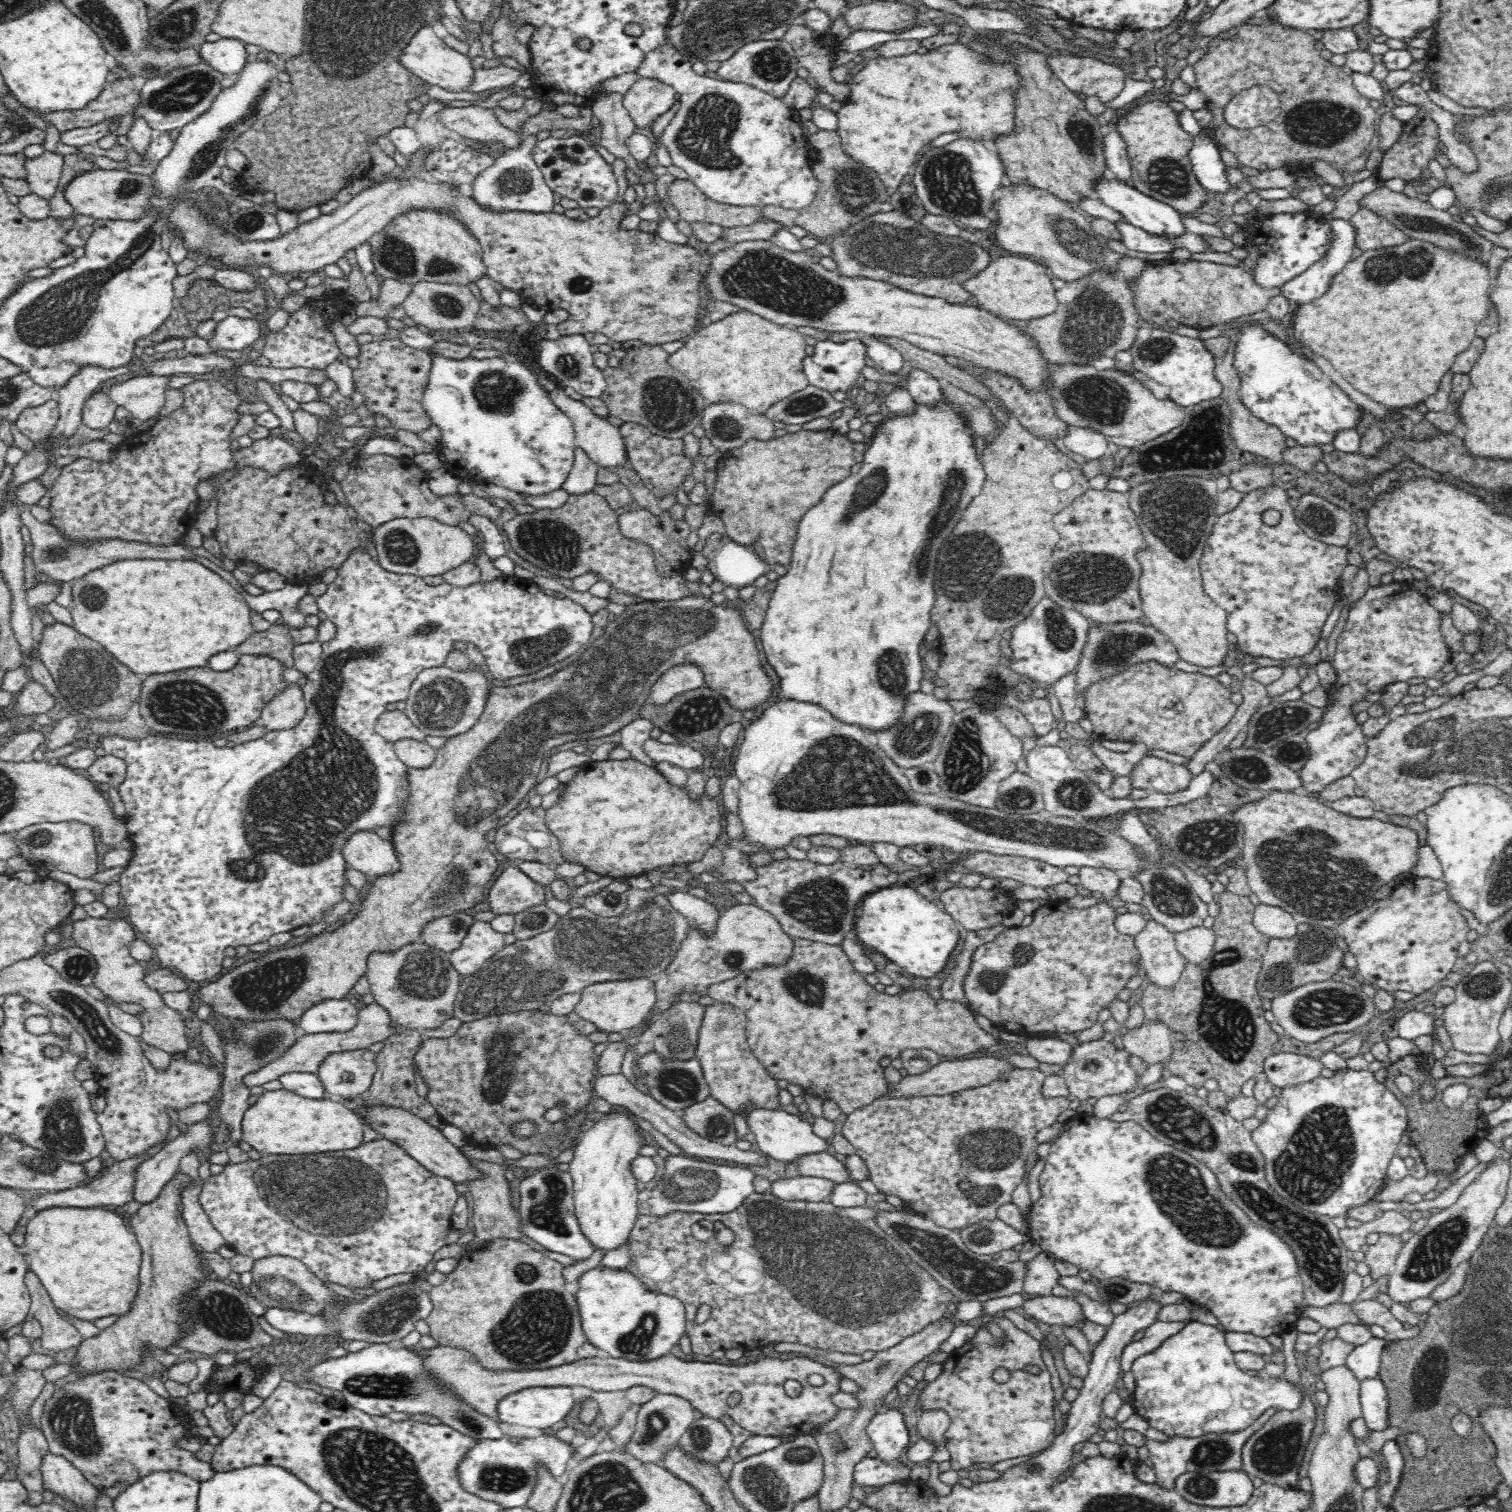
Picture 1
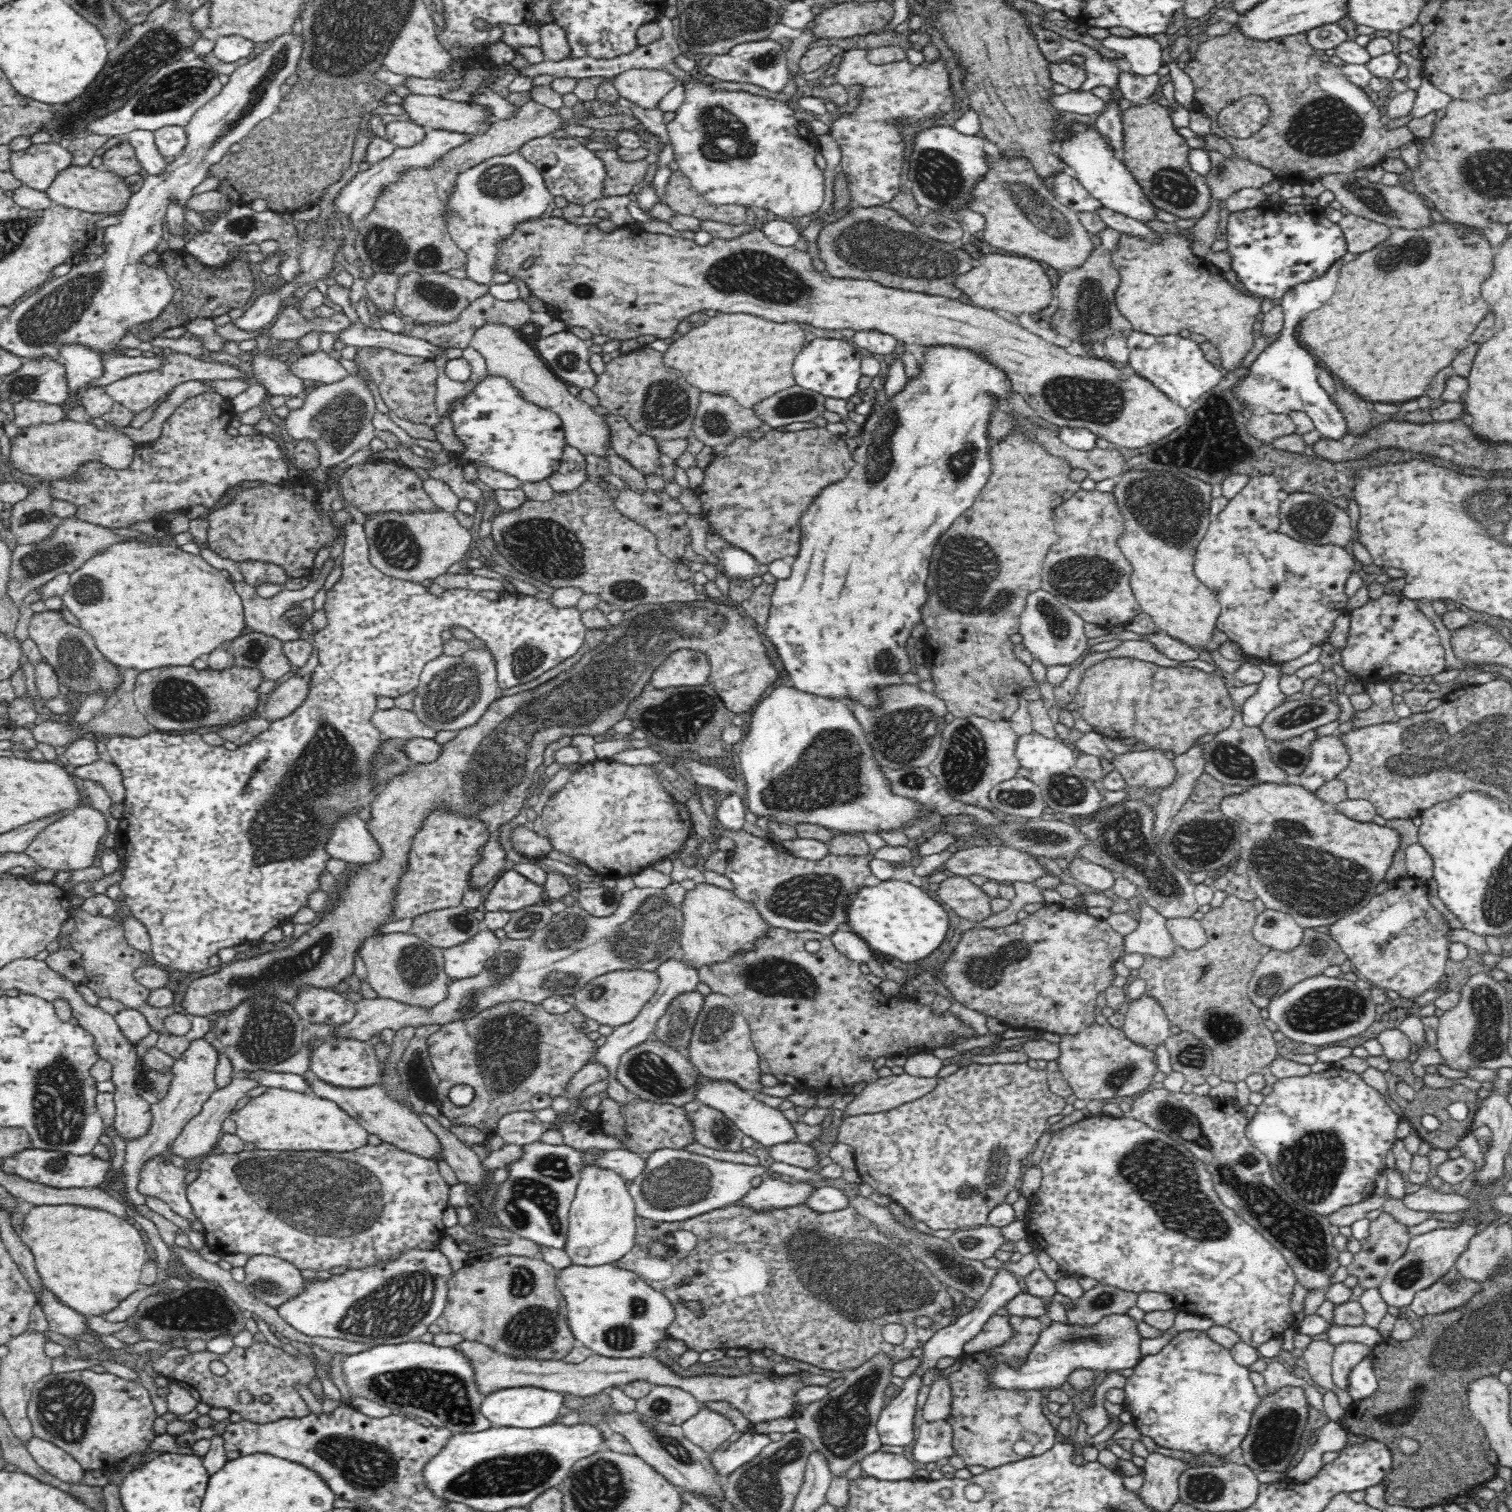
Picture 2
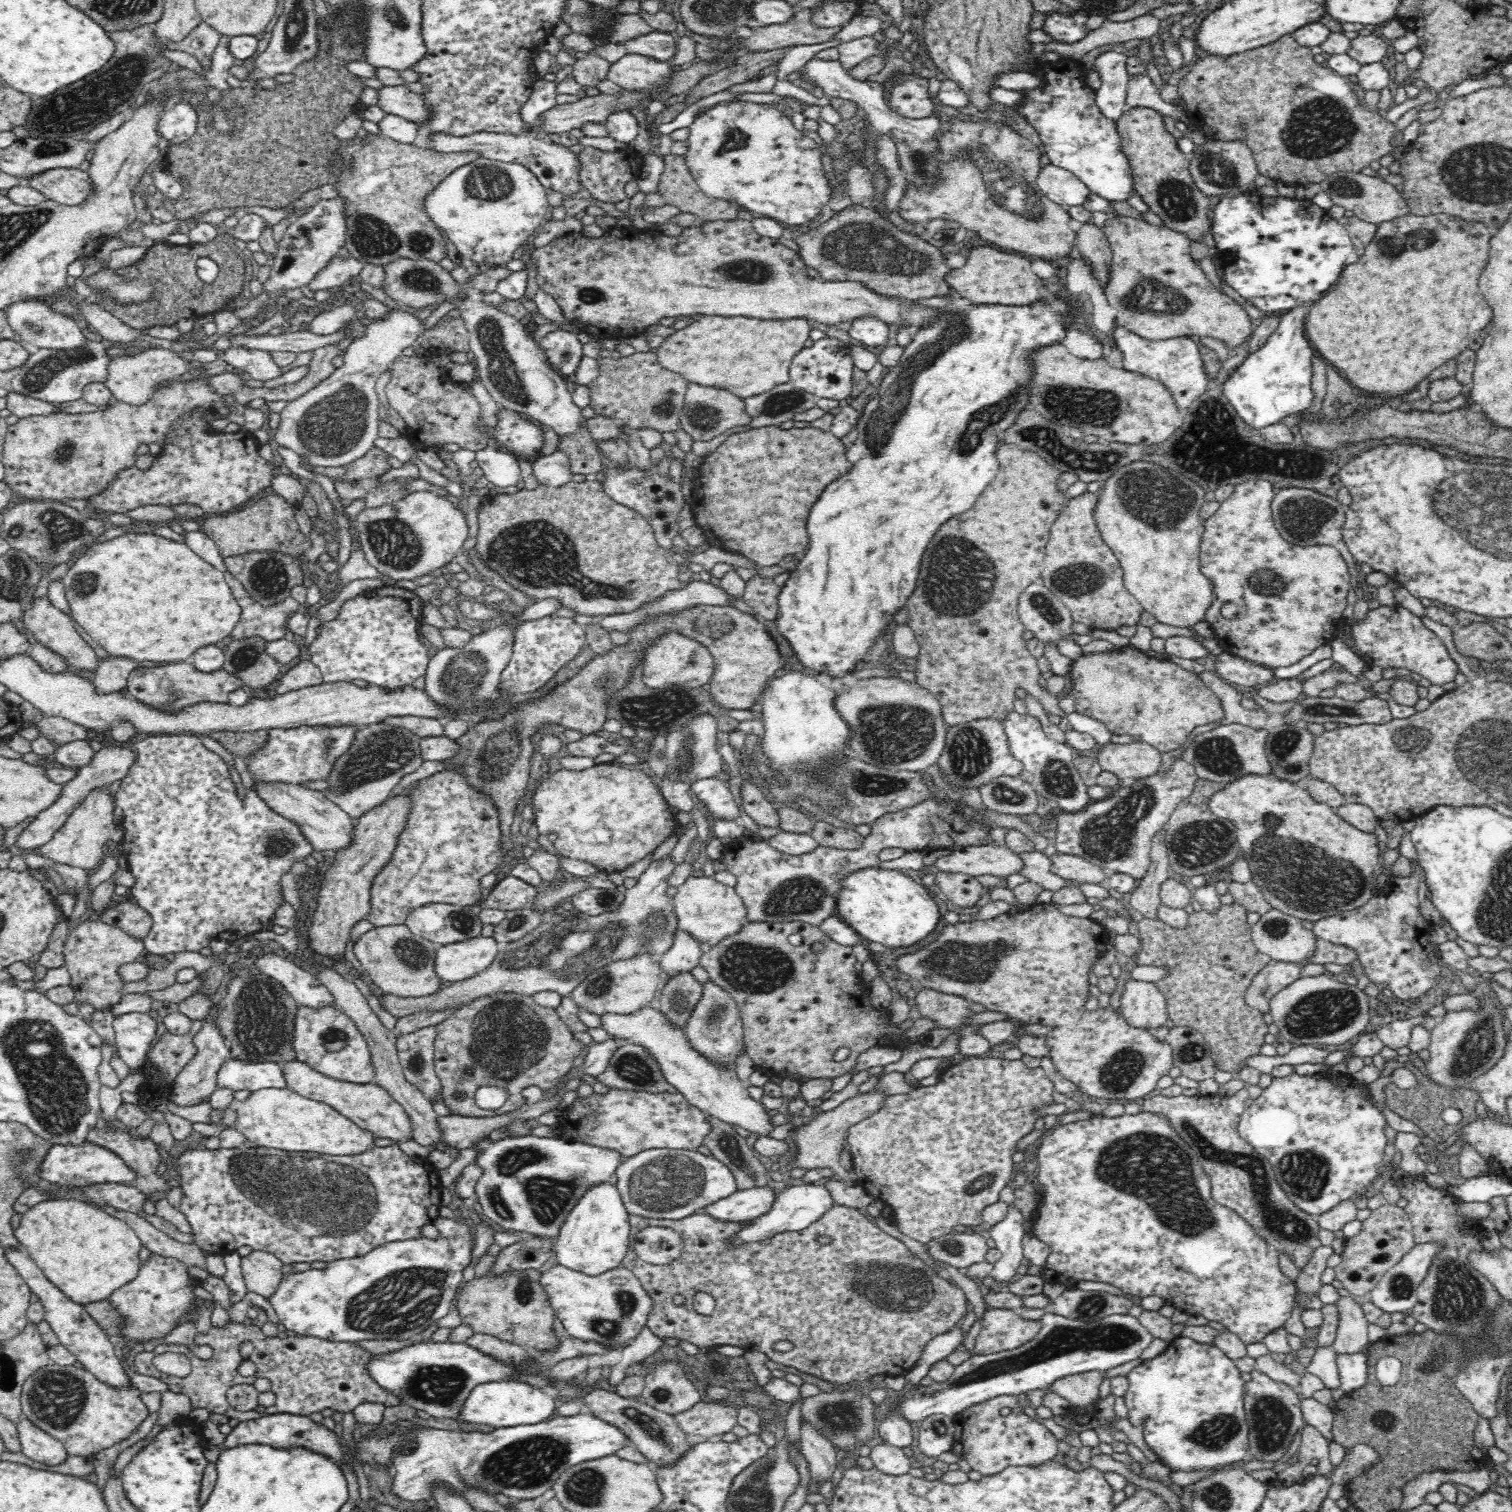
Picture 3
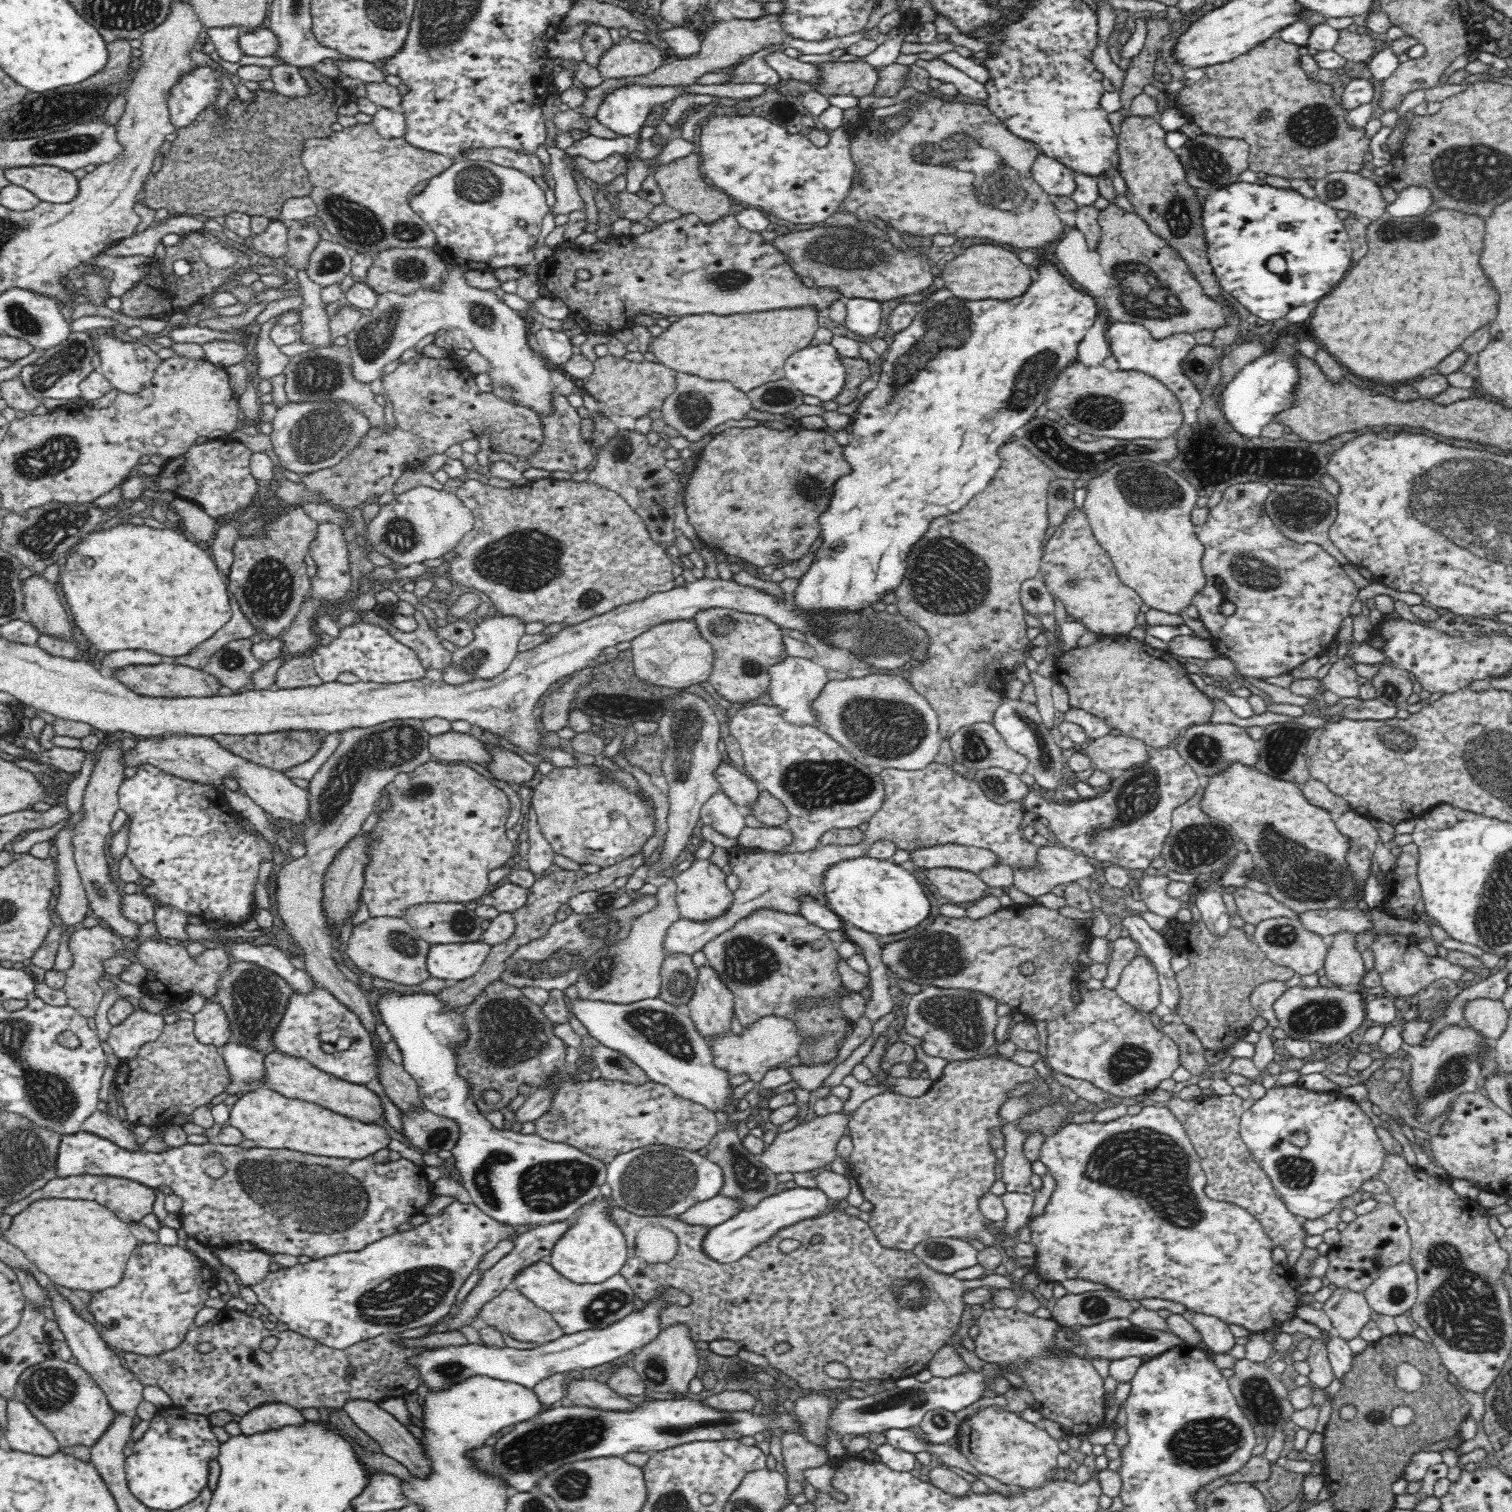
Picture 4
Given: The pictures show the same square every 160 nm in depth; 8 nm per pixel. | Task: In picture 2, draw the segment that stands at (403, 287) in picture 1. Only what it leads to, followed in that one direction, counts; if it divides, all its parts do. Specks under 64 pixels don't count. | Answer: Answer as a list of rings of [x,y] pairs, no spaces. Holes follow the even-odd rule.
[[[375,272],[365,284],[365,294],[372,299],[378,312],[395,311],[399,277],[390,272]]]

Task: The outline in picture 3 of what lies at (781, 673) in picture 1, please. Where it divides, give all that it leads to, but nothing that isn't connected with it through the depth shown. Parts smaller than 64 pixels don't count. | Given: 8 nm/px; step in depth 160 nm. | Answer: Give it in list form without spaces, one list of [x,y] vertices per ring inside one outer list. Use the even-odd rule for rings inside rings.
[[[1053,295],[1050,300],[1038,299],[1035,303],[1024,306],[1011,306],[1001,304],[970,304],[964,309],[952,308],[945,311],[939,319],[931,320],[926,326],[920,327],[914,331],[912,340],[903,346],[903,352],[900,355],[896,366],[890,367],[886,376],[882,379],[878,393],[864,406],[863,412],[857,423],[858,436],[855,442],[847,448],[847,459],[852,462],[852,468],[849,473],[836,479],[820,496],[820,500],[814,504],[810,518],[808,518],[808,536],[810,536],[810,546],[805,550],[805,555],[797,564],[796,570],[790,573],[786,581],[786,586],[782,587],[778,595],[778,604],[780,604],[780,618],[776,622],[778,630],[782,636],[786,636],[800,658],[802,666],[808,670],[818,670],[824,674],[840,676],[848,672],[850,668],[859,666],[860,663],[867,663],[867,656],[870,654],[871,647],[874,646],[874,638],[884,634],[888,628],[888,622],[892,620],[894,612],[898,612],[912,590],[916,588],[918,572],[920,572],[920,556],[924,554],[926,546],[934,538],[936,530],[940,524],[950,520],[956,514],[962,514],[974,506],[978,496],[984,492],[984,488],[996,478],[998,472],[998,460],[994,456],[998,442],[1002,442],[1000,434],[1008,431],[1010,426],[1018,420],[1020,411],[1023,411],[1031,402],[1029,398],[1029,382],[1031,375],[1031,365],[1029,354],[1033,350],[1042,348],[1046,345],[1055,345],[1061,343],[1066,338],[1067,330],[1074,326],[1084,329],[1076,323],[1076,316],[1081,313],[1080,306],[1072,304],[1073,300]]]

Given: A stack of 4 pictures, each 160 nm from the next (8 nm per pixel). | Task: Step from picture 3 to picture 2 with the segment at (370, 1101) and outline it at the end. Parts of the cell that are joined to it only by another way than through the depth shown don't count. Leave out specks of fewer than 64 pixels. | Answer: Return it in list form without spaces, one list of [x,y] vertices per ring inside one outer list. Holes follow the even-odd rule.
[[[310,1076],[304,1077],[304,1081],[308,1083],[309,1092],[317,1097],[324,1097],[326,1100],[332,1100],[335,1104],[338,1104],[340,1108],[344,1109],[351,1118],[358,1121],[370,1135],[376,1135],[383,1142],[392,1144],[393,1147],[397,1147],[400,1150],[416,1154],[425,1159],[437,1158],[435,1162],[442,1158],[443,1148],[440,1147],[438,1138],[431,1132],[427,1126],[420,1121],[420,1118],[416,1113],[413,1113],[410,1108],[404,1106],[402,1102],[393,1099],[387,1090],[380,1085],[372,1085],[364,1088],[344,1088],[334,1087],[325,1083],[323,1080],[310,1080]]]

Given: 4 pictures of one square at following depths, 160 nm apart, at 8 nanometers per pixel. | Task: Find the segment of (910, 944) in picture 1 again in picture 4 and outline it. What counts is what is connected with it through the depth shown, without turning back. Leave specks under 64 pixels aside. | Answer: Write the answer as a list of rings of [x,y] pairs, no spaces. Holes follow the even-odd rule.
[[[860,856],[856,859],[844,860],[829,867],[824,873],[824,902],[845,924],[862,928],[866,932],[874,932],[880,936],[896,934],[918,926],[930,914],[930,900],[924,896],[924,890],[916,876],[892,860],[880,860],[871,856]]]

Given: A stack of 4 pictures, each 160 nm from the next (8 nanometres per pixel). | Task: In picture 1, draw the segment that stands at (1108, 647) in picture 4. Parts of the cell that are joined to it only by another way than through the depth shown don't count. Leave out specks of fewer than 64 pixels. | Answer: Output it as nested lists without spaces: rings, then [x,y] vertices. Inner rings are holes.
[[[1141,663],[1117,675],[1113,679],[1092,686],[1087,691],[1085,715],[1093,726],[1097,738],[1142,742],[1150,750],[1162,750],[1189,759],[1213,736],[1216,736],[1237,714],[1237,706],[1231,702],[1232,691],[1215,678],[1199,673],[1186,673],[1159,663]]]

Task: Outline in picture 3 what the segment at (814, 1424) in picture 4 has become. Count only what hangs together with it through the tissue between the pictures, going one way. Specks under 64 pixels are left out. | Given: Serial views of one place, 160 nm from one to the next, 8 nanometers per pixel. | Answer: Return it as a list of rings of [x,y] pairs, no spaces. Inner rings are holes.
[[[801,1418],[799,1448],[811,1470],[810,1493],[816,1493],[818,1482],[832,1478],[841,1453],[813,1424]]]

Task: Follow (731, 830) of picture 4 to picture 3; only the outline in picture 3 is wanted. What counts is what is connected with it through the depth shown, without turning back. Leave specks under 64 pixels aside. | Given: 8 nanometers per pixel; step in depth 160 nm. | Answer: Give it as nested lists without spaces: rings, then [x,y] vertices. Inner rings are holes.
[[[717,778],[700,780],[691,785],[691,789],[702,801],[703,807],[710,812],[714,820],[740,821],[740,807],[730,789]]]

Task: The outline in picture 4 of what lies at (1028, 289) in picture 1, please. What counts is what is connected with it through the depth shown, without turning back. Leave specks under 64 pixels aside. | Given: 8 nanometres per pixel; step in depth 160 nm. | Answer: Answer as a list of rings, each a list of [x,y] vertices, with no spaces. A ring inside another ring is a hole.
[[[967,244],[964,254],[956,256],[948,264],[946,262],[948,260],[944,261],[942,268],[939,268],[939,277],[942,278],[946,284],[945,288],[950,290],[953,296],[966,298],[966,300],[1014,299],[1016,296],[1024,295],[1032,282],[1030,268],[1016,258],[1016,253],[1008,252],[1000,246],[990,246],[990,244],[970,246]]]

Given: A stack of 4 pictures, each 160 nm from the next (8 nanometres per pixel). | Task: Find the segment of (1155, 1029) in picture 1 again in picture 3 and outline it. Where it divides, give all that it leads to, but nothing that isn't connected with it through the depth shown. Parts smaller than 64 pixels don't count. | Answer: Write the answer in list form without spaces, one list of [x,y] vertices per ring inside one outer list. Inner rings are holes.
[[[1130,978],[1121,994],[1121,1012],[1130,1026],[1153,1031],[1164,1025],[1167,1014],[1167,1000],[1155,982]]]

